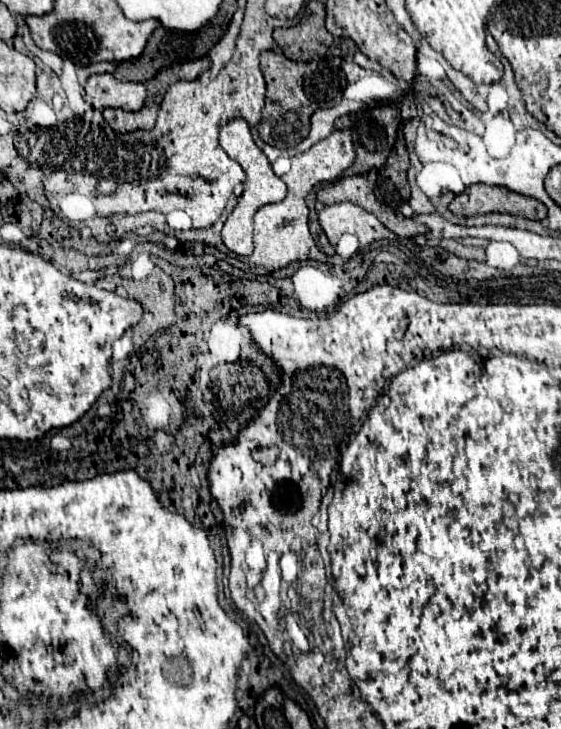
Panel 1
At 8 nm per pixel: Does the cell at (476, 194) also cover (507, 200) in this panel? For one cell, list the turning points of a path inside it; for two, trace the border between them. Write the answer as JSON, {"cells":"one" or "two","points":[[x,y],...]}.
{"cells":"one","points":[[503,202]]}

